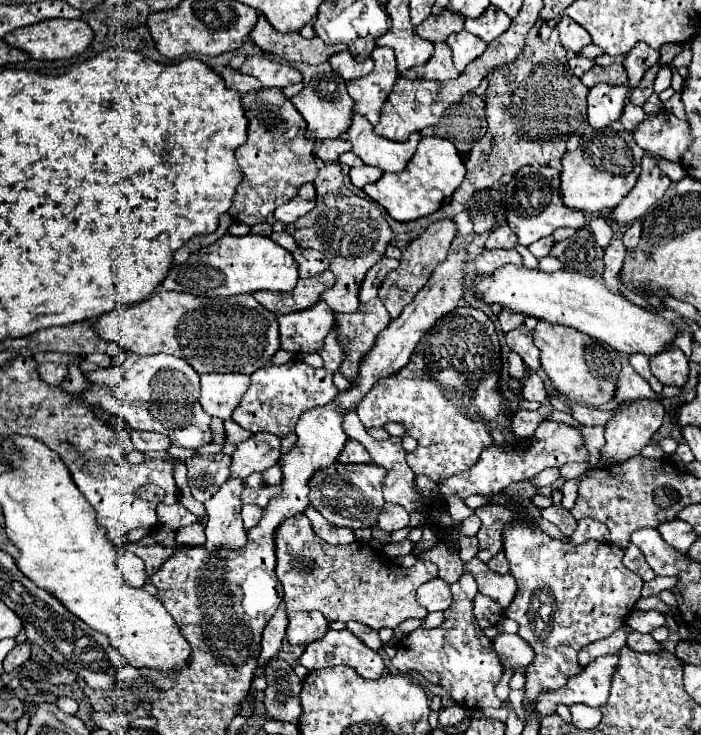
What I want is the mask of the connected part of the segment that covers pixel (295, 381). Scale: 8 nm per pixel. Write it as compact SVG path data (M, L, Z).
M293 360L283 366L269 364L251 374L251 386L233 410L233 420L251 432L277 434L281 438L281 450L287 452L287 448L295 444L295 424L301 412L331 402L335 394L337 386L333 384L333 372L325 368L311 368L301 360Z

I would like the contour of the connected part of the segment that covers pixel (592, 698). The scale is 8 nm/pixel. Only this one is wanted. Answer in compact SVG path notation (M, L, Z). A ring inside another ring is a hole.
M617 654L601 656L593 660L589 666L585 666L579 676L569 678L567 684L559 688L559 692L547 692L547 696L543 696L543 700L539 700L537 704L539 714L541 716L555 714L557 704L565 704L565 706L585 704L593 708L603 706L609 696L611 672L615 672L617 658L619 658Z

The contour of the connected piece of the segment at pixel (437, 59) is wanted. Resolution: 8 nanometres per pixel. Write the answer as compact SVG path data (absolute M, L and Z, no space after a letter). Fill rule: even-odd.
M439 42L439 44L435 44L435 54L427 64L423 64L419 68L411 68L403 76L411 78L411 80L445 82L445 80L455 80L459 76L459 72L455 72L455 66L451 60L451 48L447 48L445 42Z

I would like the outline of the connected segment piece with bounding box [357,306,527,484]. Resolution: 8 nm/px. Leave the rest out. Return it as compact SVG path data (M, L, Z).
M461 306L455 312L443 316L443 320L435 322L435 328L431 328L431 332L423 336L409 364L401 368L399 374L375 384L375 388L361 400L357 416L361 418L365 428L379 428L385 426L389 420L405 424L409 436L419 442L417 450L407 454L409 466L415 474L425 474L433 482L441 484L443 480L447 480L447 476L471 468L483 448L491 444L503 444L505 448L527 444L527 440L511 434L511 418L505 414L505 400L497 388L499 352L499 336L489 316L477 308Z

